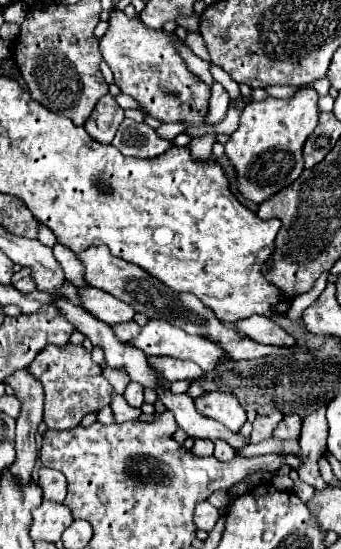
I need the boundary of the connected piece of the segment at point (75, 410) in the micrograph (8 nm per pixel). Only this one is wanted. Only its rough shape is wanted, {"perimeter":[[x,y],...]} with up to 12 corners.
{"perimeter":[[49,344],[27,368],[43,422],[75,428],[113,386],[83,346]]}

